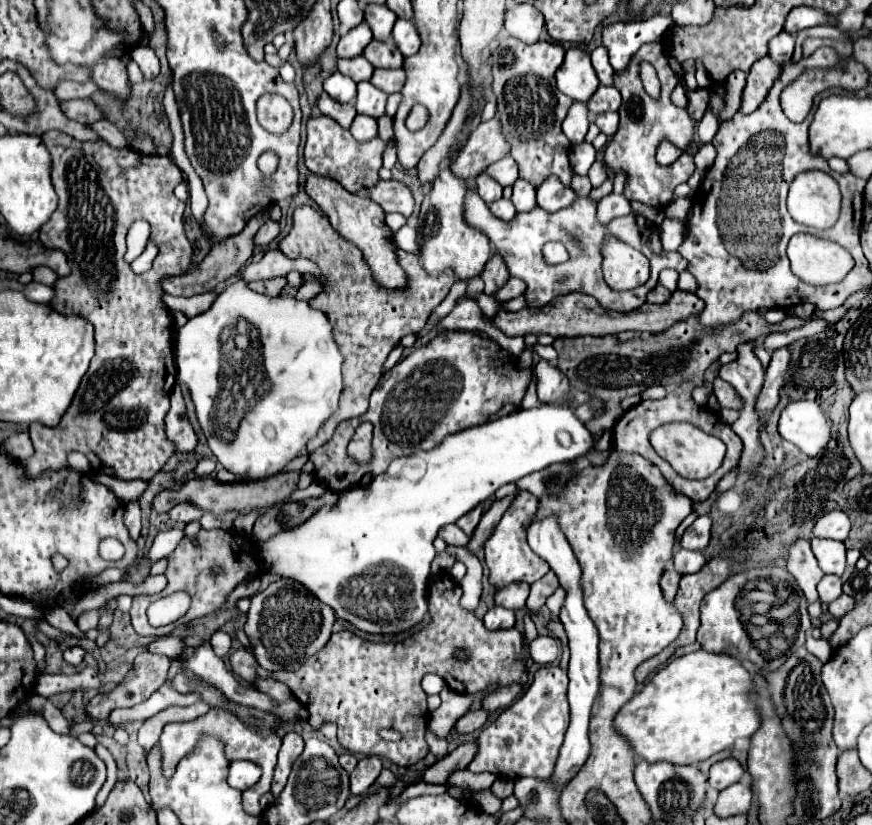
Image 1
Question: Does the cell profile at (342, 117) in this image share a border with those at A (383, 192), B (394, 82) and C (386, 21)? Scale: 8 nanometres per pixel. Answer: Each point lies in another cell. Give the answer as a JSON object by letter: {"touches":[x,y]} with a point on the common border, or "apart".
{"A":"apart","B":"apart","C":"apart"}

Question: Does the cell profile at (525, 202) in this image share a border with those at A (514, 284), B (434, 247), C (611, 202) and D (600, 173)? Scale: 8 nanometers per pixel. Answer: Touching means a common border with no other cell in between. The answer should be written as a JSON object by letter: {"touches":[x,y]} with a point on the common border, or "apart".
{"A":"apart","B":"apart","C":"apart","D":"apart"}

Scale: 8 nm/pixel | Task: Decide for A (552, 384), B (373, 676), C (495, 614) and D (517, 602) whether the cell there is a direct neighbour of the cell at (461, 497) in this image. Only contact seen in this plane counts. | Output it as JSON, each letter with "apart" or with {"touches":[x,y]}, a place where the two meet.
{"A":{"touches":[553,403]},"B":{"touches":[426,592]},"C":"apart","D":"apart"}

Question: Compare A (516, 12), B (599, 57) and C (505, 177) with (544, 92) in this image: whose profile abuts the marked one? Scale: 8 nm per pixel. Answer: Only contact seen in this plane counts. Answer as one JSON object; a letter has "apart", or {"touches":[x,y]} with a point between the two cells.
{"A":{"touches":[520,39]},"B":"apart","C":{"touches":[515,163]}}

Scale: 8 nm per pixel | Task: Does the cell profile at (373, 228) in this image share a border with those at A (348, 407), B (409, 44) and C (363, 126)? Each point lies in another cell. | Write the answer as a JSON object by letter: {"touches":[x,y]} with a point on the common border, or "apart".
{"A":{"touches":[362,255]},"B":"apart","C":"apart"}

